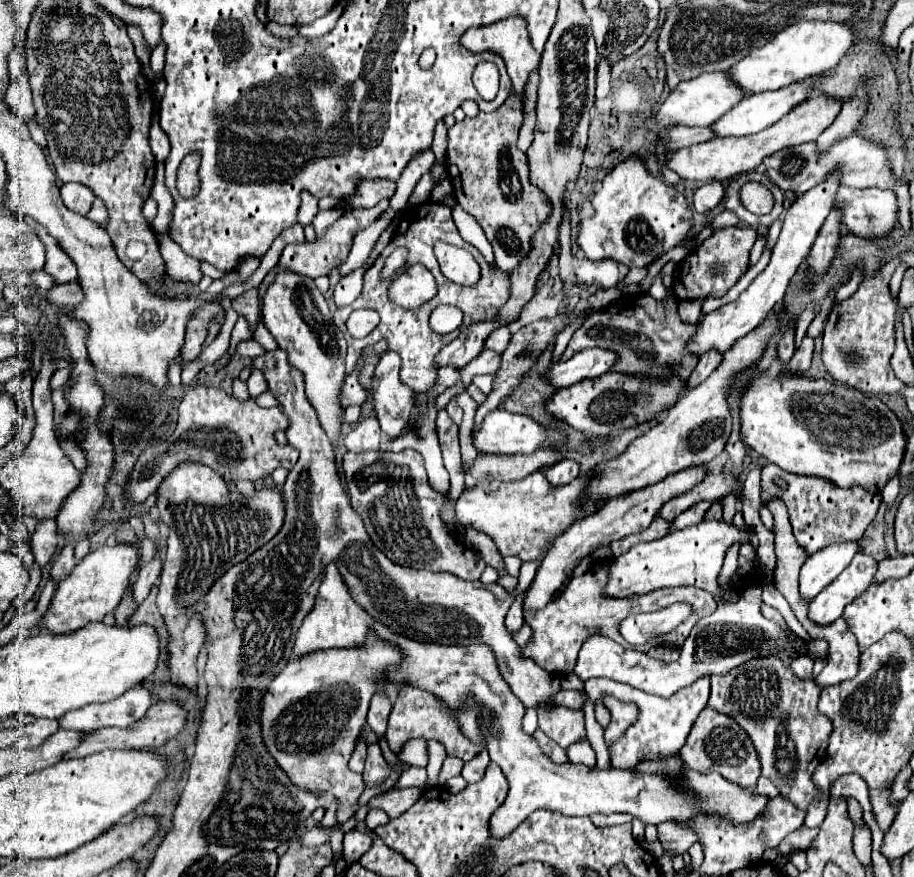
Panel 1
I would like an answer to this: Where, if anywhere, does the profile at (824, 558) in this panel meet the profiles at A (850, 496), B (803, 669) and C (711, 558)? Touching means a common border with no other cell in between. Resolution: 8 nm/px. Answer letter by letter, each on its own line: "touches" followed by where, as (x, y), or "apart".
A: touches (831, 544)
B: apart
C: apart

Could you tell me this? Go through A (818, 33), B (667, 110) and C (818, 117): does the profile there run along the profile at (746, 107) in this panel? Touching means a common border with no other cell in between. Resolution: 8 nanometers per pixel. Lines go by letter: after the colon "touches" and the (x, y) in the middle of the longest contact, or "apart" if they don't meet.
A: touches (778, 88)
B: touches (728, 110)
C: touches (766, 127)

